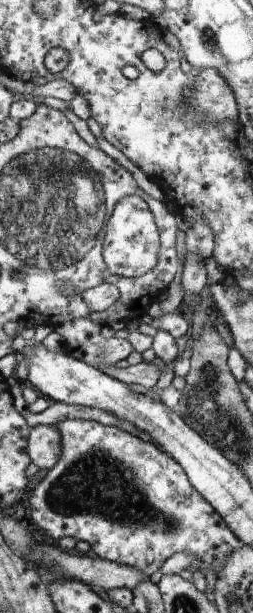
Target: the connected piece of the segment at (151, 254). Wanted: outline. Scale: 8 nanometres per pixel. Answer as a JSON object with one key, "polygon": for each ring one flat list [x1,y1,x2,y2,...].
{"polygon":[[127,195,114,206,114,216,107,225,103,258,108,269,120,277,142,277,158,263,160,234,153,213,139,195]]}

